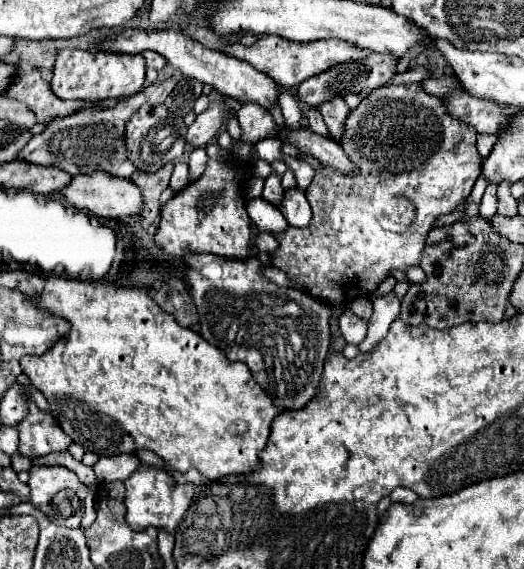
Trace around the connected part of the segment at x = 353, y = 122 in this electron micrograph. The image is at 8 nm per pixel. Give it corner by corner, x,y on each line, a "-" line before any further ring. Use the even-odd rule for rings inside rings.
412,83
412,85
392,85
392,87
378,87
378,89
374,89
366,99
362,99
362,103
354,111
350,111
350,115
346,119
346,133
344,133
340,145
342,145
342,149
346,149
346,155
358,165
358,169
360,169
358,177
338,177
338,173
330,173
330,169
326,169
326,167
322,171
316,171
316,177
314,177
314,181
310,183
310,187
306,191
308,203
310,203
312,213
314,213
312,223
306,229
290,227
290,229
286,229
286,233
274,235
278,239
278,243
280,243
280,247
274,253
270,253
272,261
296,283
298,289
304,287
312,297
324,299
326,305
334,305
334,307
342,305
342,303
348,303
348,301
352,301
356,297
368,297
370,295
368,291
374,291
376,285
392,269
406,271
408,265
420,265
418,257
420,257
422,245
426,241
426,233
432,229
432,225
434,225
438,215
452,213
462,203
466,203
466,199
470,197
472,185
476,183
476,179
480,175
480,165
482,165
482,157
476,151
476,133
474,133
474,129
470,129
466,125
460,125
460,121
452,121
452,117
446,113
444,103
438,97
424,93
424,89
418,83

